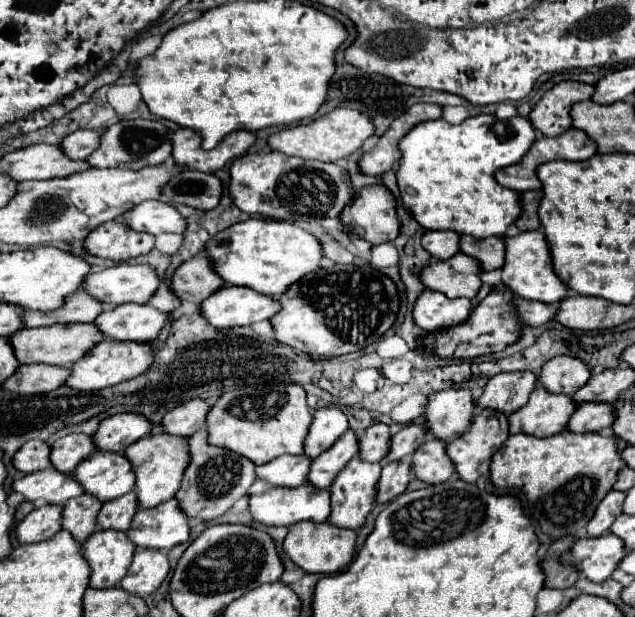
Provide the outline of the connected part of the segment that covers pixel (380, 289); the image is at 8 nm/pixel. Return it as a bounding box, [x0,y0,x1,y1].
[272,265,400,359]

